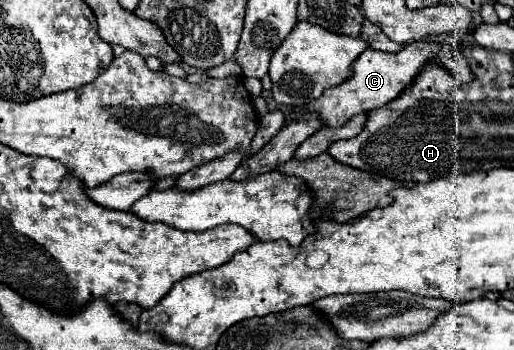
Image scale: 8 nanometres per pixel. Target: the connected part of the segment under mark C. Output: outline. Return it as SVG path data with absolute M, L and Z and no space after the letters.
M420 40L420 42L412 42L412 44L404 46L400 52L394 52L394 54L368 48L352 64L354 66L354 76L350 80L342 82L340 86L328 88L322 94L320 100L308 104L304 110L320 110L320 114L324 118L324 124L342 126L352 116L376 110L376 108L384 106L386 102L392 102L394 98L398 98L416 80L416 76L422 72L422 68L426 64L444 66L456 78L458 84L468 84L468 82L474 80L474 74L470 70L470 64L468 64L466 56L462 54L462 50L456 50L456 46L452 46L452 44L438 44L438 42Z

